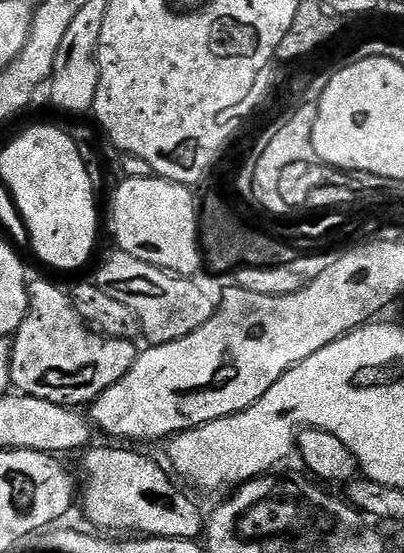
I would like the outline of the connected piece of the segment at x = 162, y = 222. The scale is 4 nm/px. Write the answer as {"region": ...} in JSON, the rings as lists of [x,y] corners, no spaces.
{"region":[[[127,177],[111,197],[111,233],[120,250],[133,259],[188,279],[204,264],[199,243],[200,206],[190,188],[161,177]]]}

